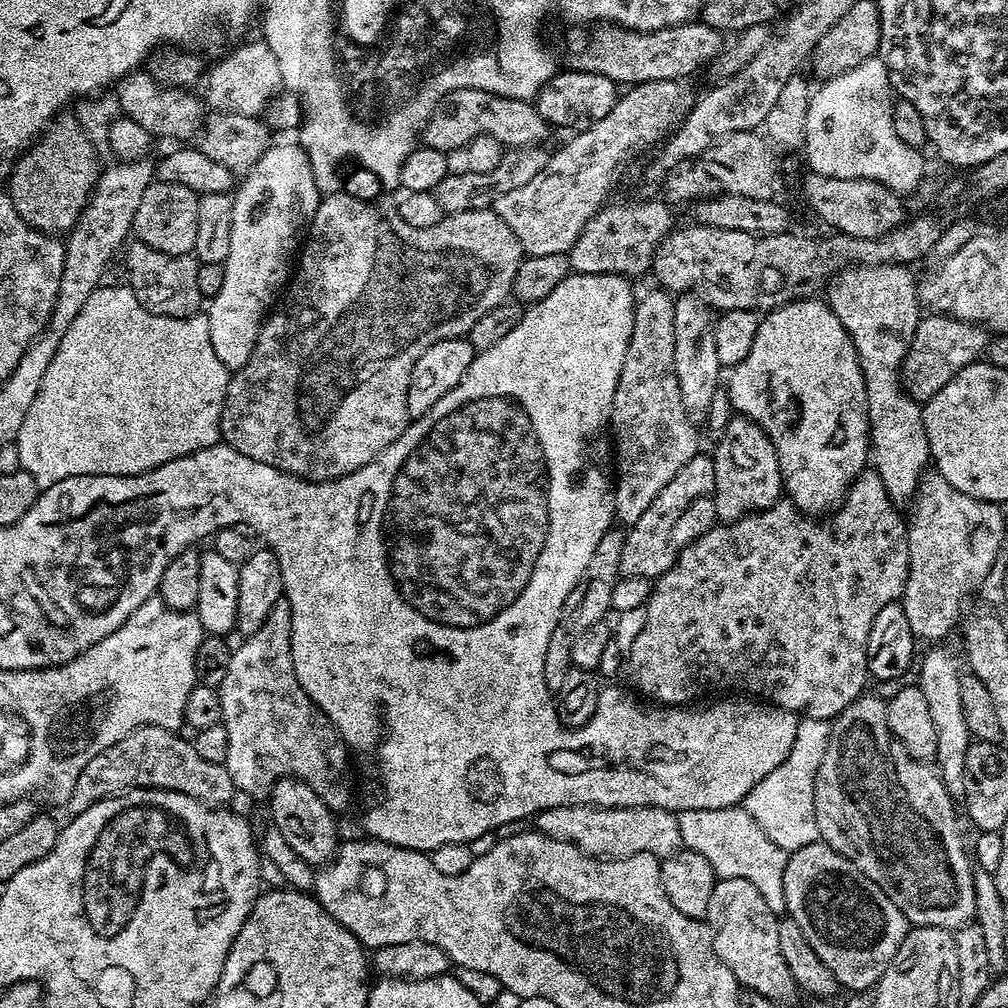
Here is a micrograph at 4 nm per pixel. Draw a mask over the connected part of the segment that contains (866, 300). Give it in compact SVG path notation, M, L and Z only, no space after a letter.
M903 264L849 266L836 272L826 288L826 303L838 318L838 322L842 322L842 326L847 330L860 359L860 369L868 399L870 464L882 478L882 486L886 486L886 494L890 494L890 498L898 506L903 505L903 500L908 502L915 497L920 478L930 464L921 405L908 397L900 378L900 368L904 365L904 359L912 345L914 330L922 319L918 282L916 278L912 278L911 271L913 271L911 267Z

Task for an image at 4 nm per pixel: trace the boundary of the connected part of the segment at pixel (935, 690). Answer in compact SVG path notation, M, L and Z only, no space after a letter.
M932 646L924 657L921 655L918 660L918 668L920 664L920 680L918 686L922 690L922 694L926 697L926 707L930 710L930 718L934 722L934 730L938 730L938 750L936 751L935 763L938 765L938 771L945 778L963 777L964 763L966 762L966 750L970 743L968 727L966 726L966 714L962 714L962 688L960 686L960 677L962 668L956 665L956 660L947 652L946 649L940 648L944 646Z

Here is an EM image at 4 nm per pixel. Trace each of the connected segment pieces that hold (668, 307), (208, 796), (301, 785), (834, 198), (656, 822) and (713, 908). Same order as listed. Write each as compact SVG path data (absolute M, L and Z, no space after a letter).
M655 291L646 293L644 297L641 295L636 301L634 330L630 334L630 346L626 350L626 362L622 362L622 374L618 378L618 386L614 390L614 402L610 406L610 432L614 437L614 468L615 471L617 468L621 472L621 476L617 475L614 480L615 519L621 520L624 526L631 526L634 522L638 522L638 518L642 518L642 514L646 514L650 502L654 502L654 498L658 498L658 494L662 494L666 482L670 482L670 478L674 478L674 474L678 474L678 470L682 470L682 466L686 466L686 462L690 462L690 458L698 455L698 448L696 448L697 425L688 417L682 406L682 394L678 388L678 378L674 370L674 310L676 309L676 301L667 291Z
M147 724L144 728L134 730L122 738L114 746L102 750L90 762L86 762L86 770L78 774L78 782L74 782L74 790L66 798L69 817L82 814L94 802L104 800L130 788L161 788L171 792L190 794L199 804L210 808L224 808L234 797L232 779L227 768L222 764L206 762L206 758L198 755L198 750L187 739L176 736L171 728L159 728Z
M285 776L272 787L272 824L278 835L284 839L284 844L296 856L301 856L308 864L323 866L333 859L338 847L336 835L337 817L332 809L306 786L306 782Z
M808 174L804 180L804 200L808 208L820 220L825 220L830 229L854 238L878 239L886 237L892 229L905 223L904 204L901 193L892 191L876 180L858 178L834 178Z
M579 804L554 806L537 812L534 828L544 836L578 846L588 856L621 860L634 854L654 854L663 858L682 848L682 830L678 830L676 818L677 813L668 808L596 808L593 804Z
M719 879L711 891L704 920L711 930L718 958L726 962L741 989L777 1002L797 995L798 989L786 966L786 958L782 958L782 946L778 946L779 915L770 910L752 882L745 879Z

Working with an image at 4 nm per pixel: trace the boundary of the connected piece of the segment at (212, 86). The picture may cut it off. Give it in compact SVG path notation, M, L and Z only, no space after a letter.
M263 40L240 45L218 61L209 72L207 69L206 80L207 76L208 85L202 91L203 99L209 109L226 114L260 116L282 88L282 70L278 70L278 60Z

